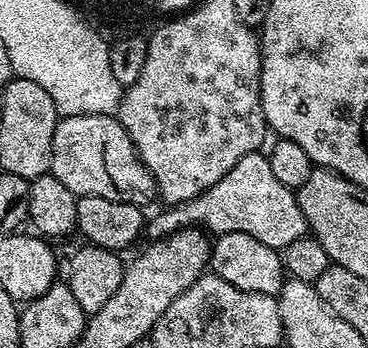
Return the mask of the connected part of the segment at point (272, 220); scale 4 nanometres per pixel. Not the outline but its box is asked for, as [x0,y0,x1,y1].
[148,152,308,252]

